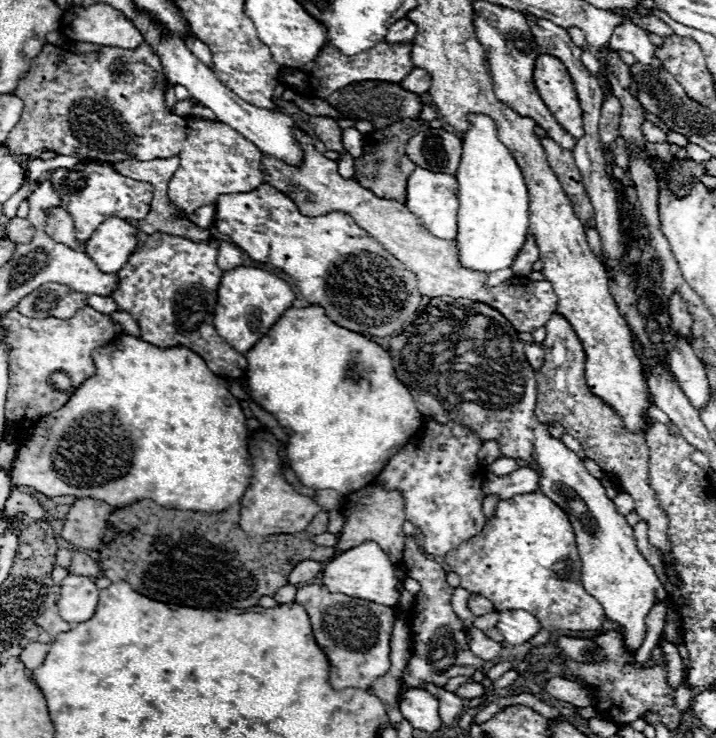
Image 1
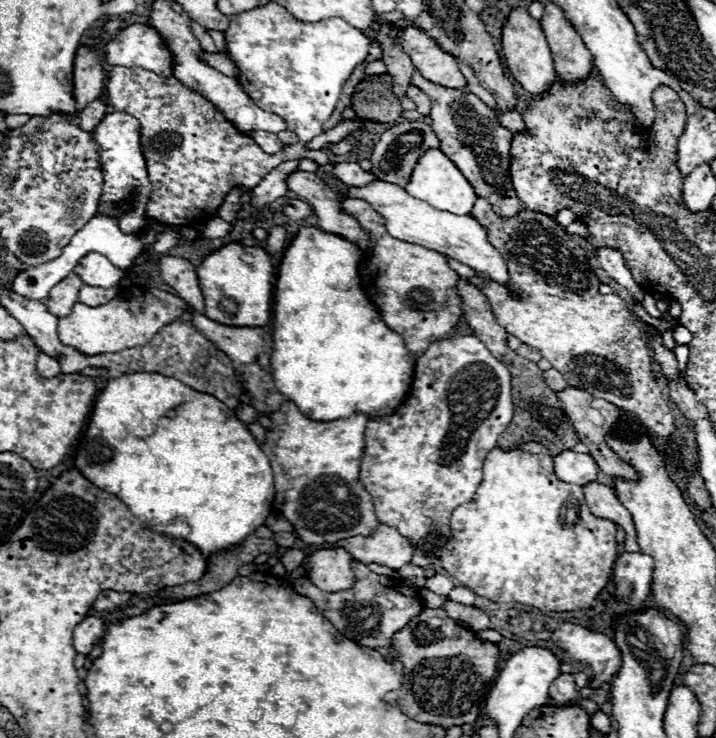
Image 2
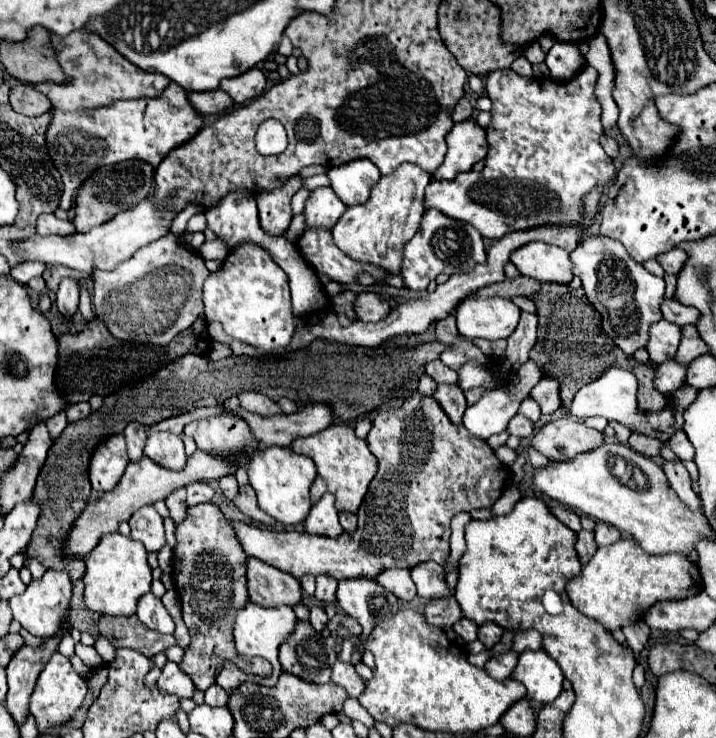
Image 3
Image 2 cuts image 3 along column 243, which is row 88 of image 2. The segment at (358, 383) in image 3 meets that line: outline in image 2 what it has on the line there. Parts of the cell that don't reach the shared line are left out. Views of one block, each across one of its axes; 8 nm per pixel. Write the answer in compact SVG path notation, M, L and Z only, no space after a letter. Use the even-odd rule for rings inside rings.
M390 74L366 76L352 96L352 108L358 118L372 122L396 122L402 116L402 106L392 92Z

